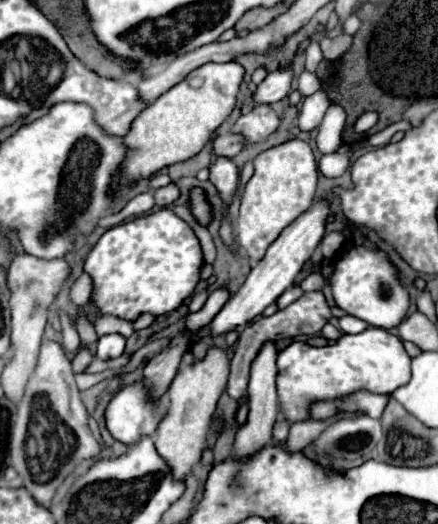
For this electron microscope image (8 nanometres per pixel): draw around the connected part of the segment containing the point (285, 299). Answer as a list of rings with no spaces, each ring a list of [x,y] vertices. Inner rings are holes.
[[[294,285],[294,287],[286,289],[286,291],[284,291],[284,293],[278,297],[278,301],[276,301],[276,303],[278,303],[278,309],[288,307],[288,305],[290,305],[290,303],[294,303],[294,301],[296,301],[296,299],[298,299],[302,293],[304,293],[304,291],[300,289],[300,285]]]

